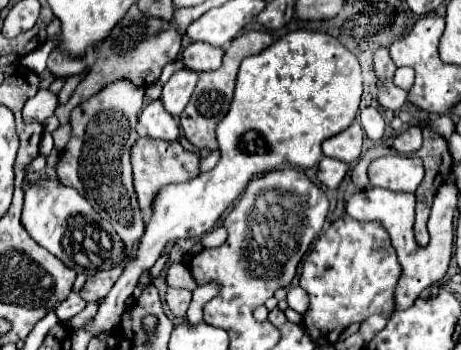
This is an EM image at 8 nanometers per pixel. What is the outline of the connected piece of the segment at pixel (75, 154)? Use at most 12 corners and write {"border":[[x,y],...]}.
{"border":[[144,88],[72,110],[58,178],[132,244],[144,234],[130,150]]}

